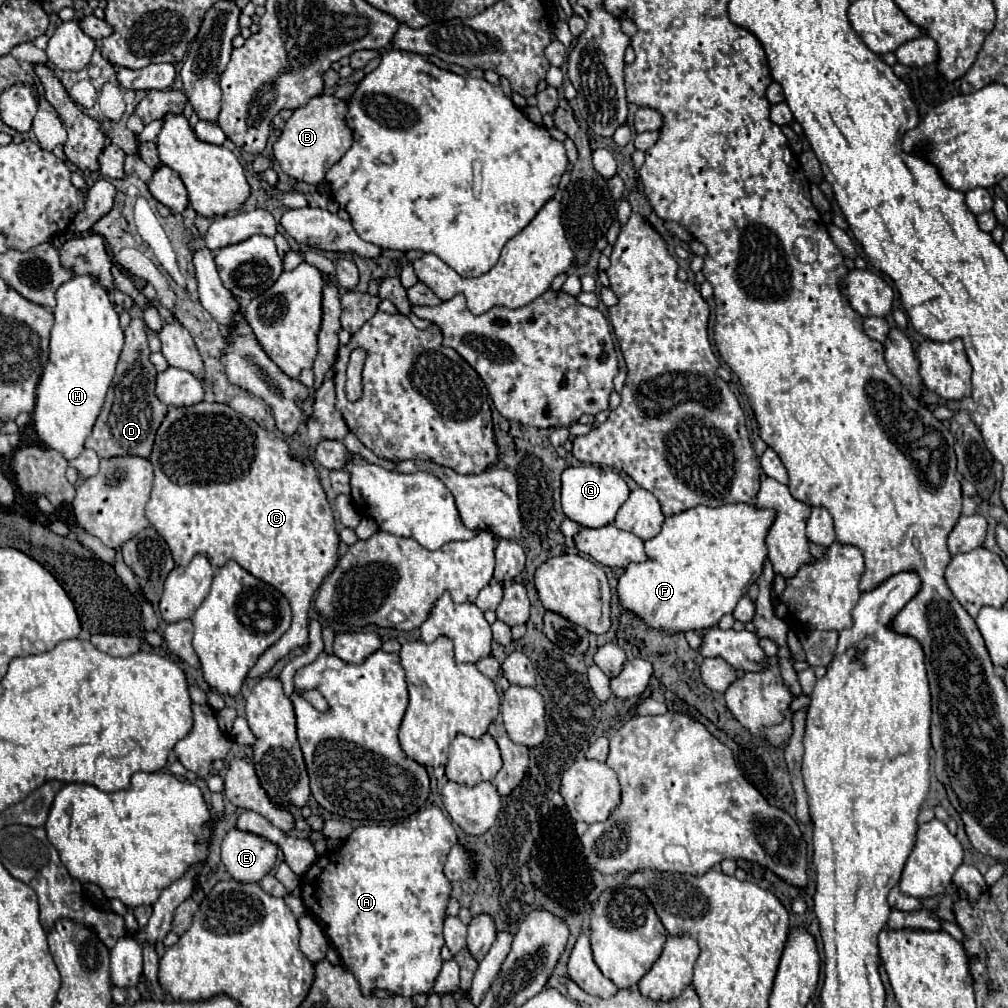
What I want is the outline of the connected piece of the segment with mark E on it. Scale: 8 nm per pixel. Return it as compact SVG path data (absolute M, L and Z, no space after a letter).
M232 828L222 840L222 862L234 880L260 882L274 866L278 846L258 834Z

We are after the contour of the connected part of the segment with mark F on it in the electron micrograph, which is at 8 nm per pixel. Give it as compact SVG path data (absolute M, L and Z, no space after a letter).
M724 504L720 508L696 506L676 516L668 516L660 534L644 542L648 560L628 564L624 574L618 578L618 598L622 608L634 612L634 616L640 618L648 628L664 630L668 634L688 630L702 632L716 626L724 614L734 612L738 600L746 594L748 582L758 580L768 554L764 538L772 526L772 520L772 510L760 510L752 504Z

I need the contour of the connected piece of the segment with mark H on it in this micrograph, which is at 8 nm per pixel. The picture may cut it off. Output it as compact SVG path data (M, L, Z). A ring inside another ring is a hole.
M74 276L64 282L56 292L56 300L50 356L36 388L32 424L38 438L70 462L84 450L84 442L102 410L106 390L124 346L124 332L108 292L92 276Z

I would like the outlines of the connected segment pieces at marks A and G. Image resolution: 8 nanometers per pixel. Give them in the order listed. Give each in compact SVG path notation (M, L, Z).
M430 806L424 812L420 812L418 816L408 818L400 824L392 824L392 826L380 826L380 824L378 826L358 826L344 842L340 842L340 846L326 850L326 854L316 858L316 862L308 868L308 872L300 876L300 896L302 896L304 906L318 918L318 922L322 922L322 926L326 926L324 928L326 936L330 938L332 946L340 954L340 960L346 966L346 970L350 970L356 976L364 996L370 996L376 988L388 990L388 992L394 992L394 994L400 994L400 996L408 996L408 998L414 996L414 994L420 994L420 992L426 992L426 994L432 992L434 980L436 980L436 976L442 968L442 958L440 958L440 948L444 946L442 926L444 926L444 920L446 920L446 906L448 906L450 890L452 890L452 884L446 880L442 870L444 870L446 856L448 856L454 842L456 842L456 830L452 828L450 820L442 814L442 810L438 806Z
M582 464L582 466L568 466L562 472L562 510L564 514L586 528L600 528L612 524L618 508L626 502L630 488L626 480L610 470L600 468L596 464Z

